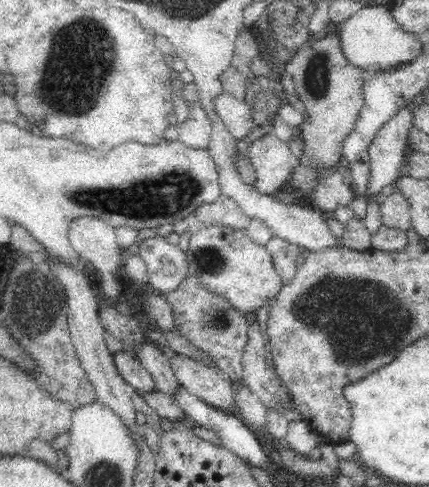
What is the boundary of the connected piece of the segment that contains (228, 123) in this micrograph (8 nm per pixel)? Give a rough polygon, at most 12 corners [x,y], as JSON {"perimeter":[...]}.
{"perimeter":[[223,92],[214,111],[237,142],[251,132],[244,100]]}

